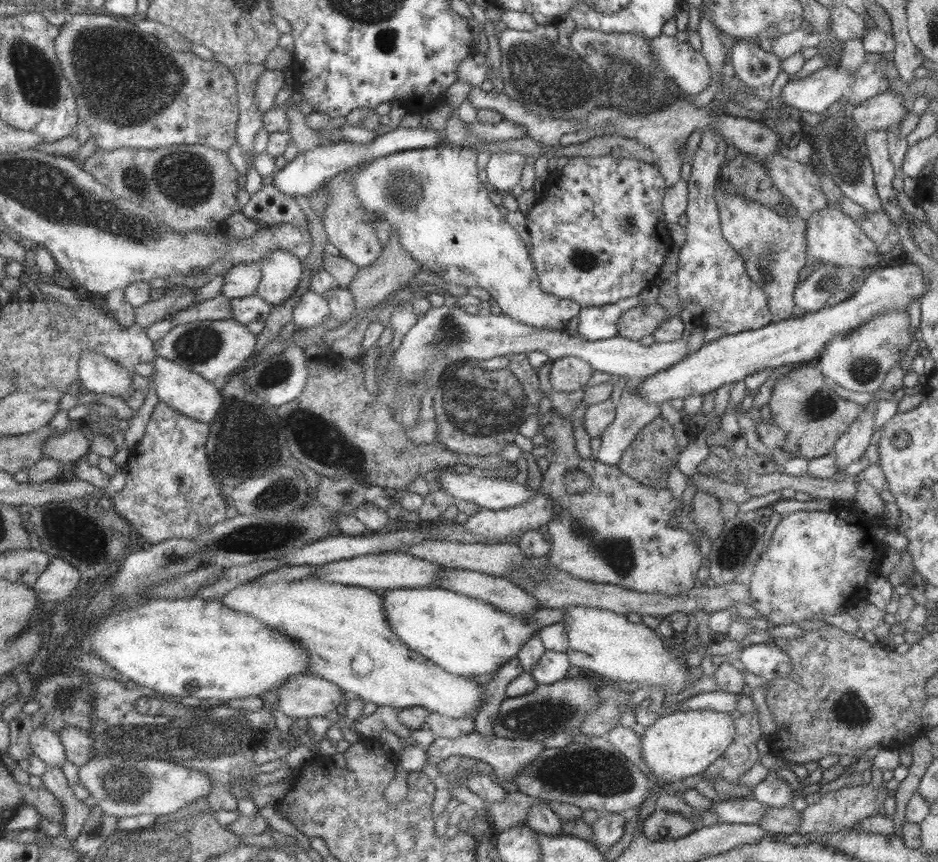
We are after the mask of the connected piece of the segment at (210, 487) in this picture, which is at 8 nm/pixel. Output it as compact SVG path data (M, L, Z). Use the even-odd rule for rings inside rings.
M158 401L145 425L143 437L129 450L123 466L126 473L125 484L121 490L111 493L111 508L130 524L134 533L142 537L146 544L155 544L173 537L190 539L212 524L229 518L229 514L234 514L234 508L222 495L223 487L216 482L209 470L204 447L208 431L208 424L186 417L178 410Z

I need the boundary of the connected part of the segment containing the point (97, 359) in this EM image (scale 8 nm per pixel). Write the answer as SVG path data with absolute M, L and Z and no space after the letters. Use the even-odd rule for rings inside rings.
M82 350L77 372L79 389L84 392L125 399L131 386L129 370L94 350Z

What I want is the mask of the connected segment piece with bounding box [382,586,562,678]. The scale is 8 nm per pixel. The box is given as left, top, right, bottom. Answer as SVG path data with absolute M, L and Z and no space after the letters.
M441 587L396 588L382 591L389 630L407 649L421 654L445 672L461 677L495 673L515 658L527 639L545 626L560 623L562 608L541 608L530 615L512 615L492 604Z

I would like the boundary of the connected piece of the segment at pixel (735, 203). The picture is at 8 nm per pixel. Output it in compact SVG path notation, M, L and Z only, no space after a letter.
M719 185L713 189L713 198L717 204L720 230L731 248L745 261L748 278L761 287L766 297L772 322L792 316L793 292L797 288L798 272L809 264L806 260L805 221L799 217L793 206L785 209L785 215L771 211L760 203L747 201L739 195L729 195L719 191Z

